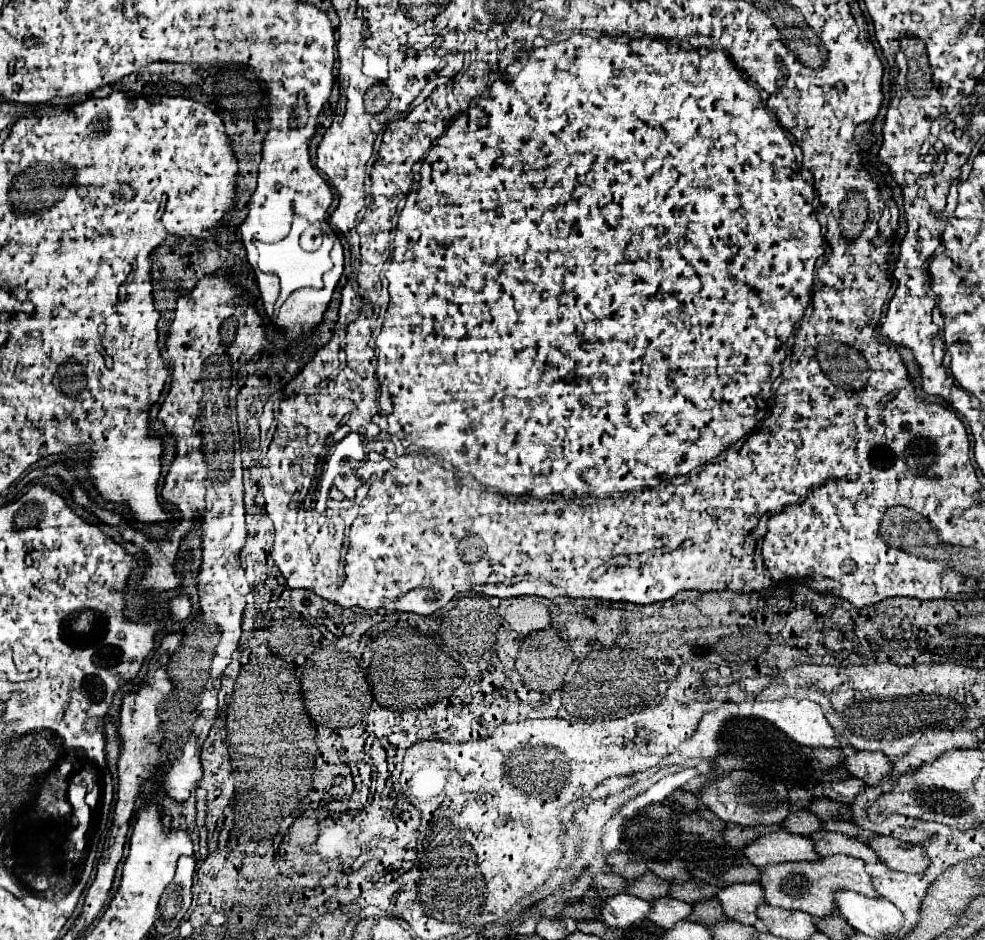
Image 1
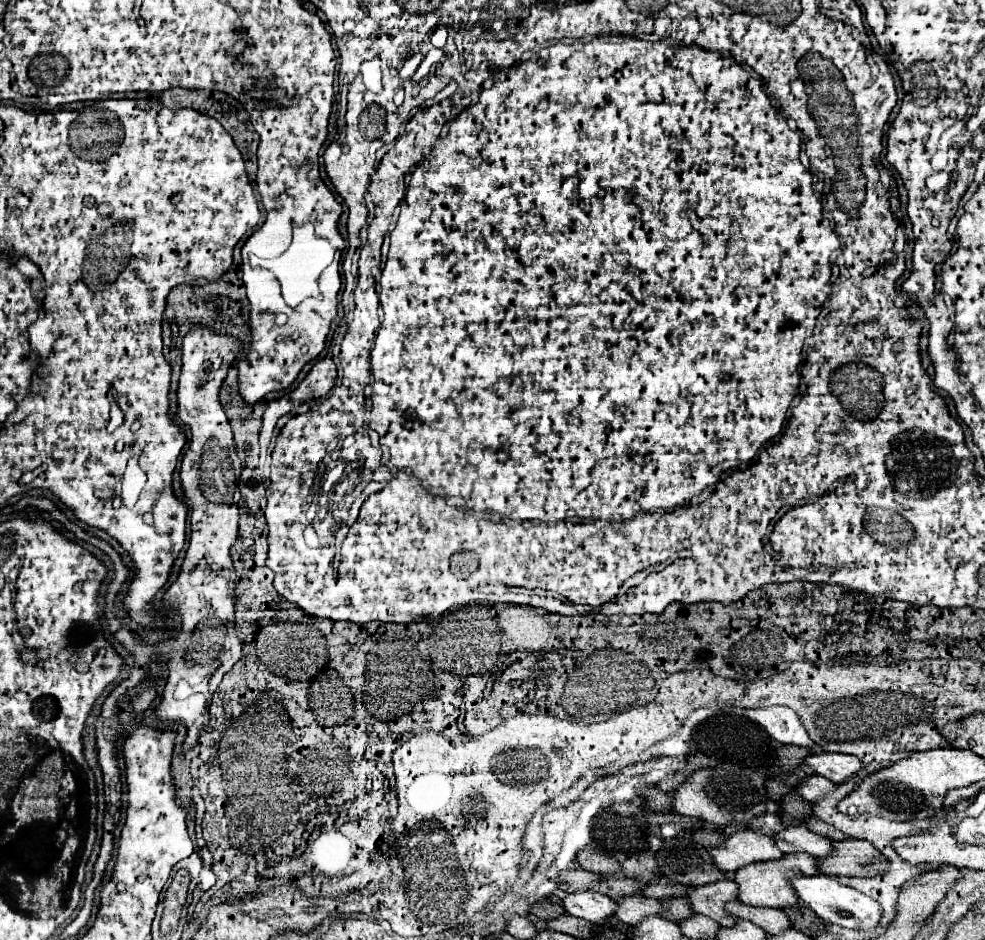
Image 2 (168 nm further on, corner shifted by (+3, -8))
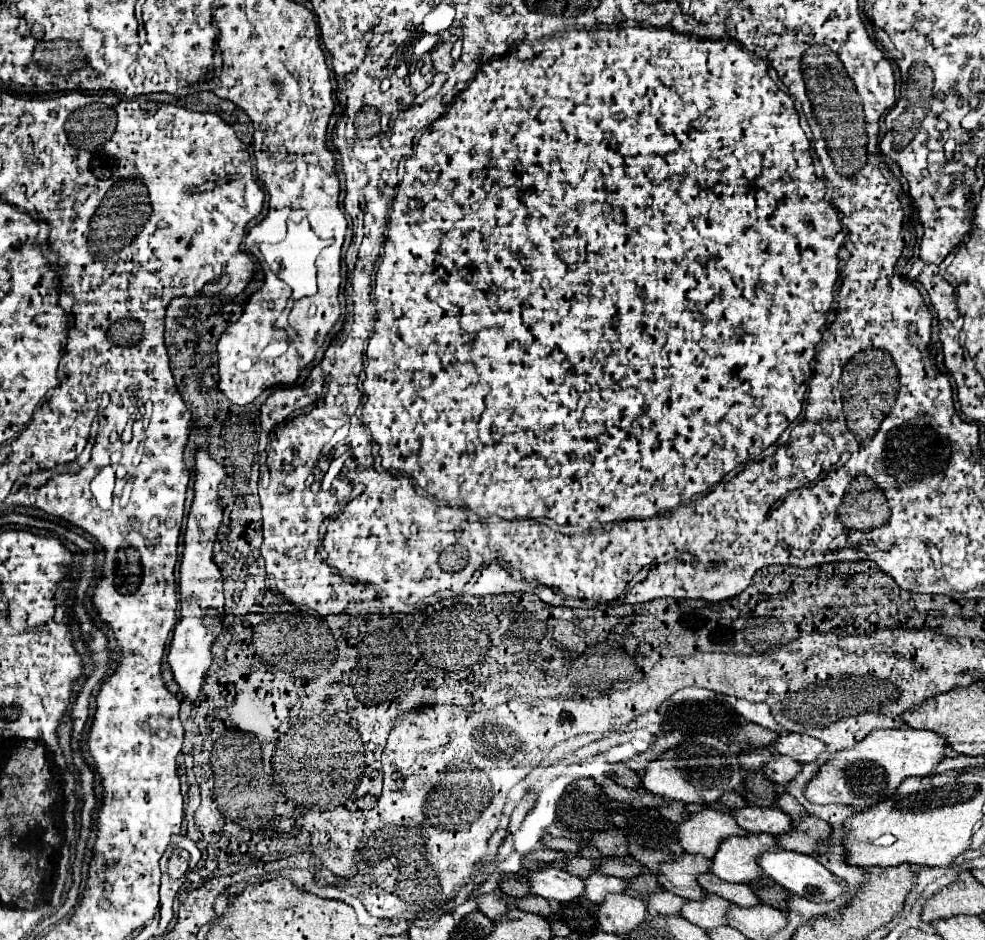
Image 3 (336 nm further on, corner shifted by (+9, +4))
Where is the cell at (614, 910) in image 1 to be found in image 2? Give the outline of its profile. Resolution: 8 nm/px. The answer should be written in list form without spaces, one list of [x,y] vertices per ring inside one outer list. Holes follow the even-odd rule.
[[[581,890],[567,894],[563,898],[563,906],[571,916],[583,918],[591,924],[603,924],[617,912],[617,902],[595,890]]]

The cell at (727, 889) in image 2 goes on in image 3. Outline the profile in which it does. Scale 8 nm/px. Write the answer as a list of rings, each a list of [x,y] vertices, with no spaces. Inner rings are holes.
[[[683,854],[675,860],[663,862],[659,866],[659,886],[663,890],[669,890],[681,898],[687,900],[699,900],[703,898],[703,890],[697,884],[697,876],[699,874],[707,874],[709,872],[709,860],[697,854]]]

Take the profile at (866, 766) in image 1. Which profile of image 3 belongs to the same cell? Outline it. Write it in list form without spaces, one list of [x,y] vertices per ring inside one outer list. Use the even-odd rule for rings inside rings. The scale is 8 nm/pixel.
[[[779,734],[777,740],[771,744],[773,752],[777,754],[787,754],[795,762],[813,762],[821,752],[825,752],[823,742],[805,736],[805,734]]]

